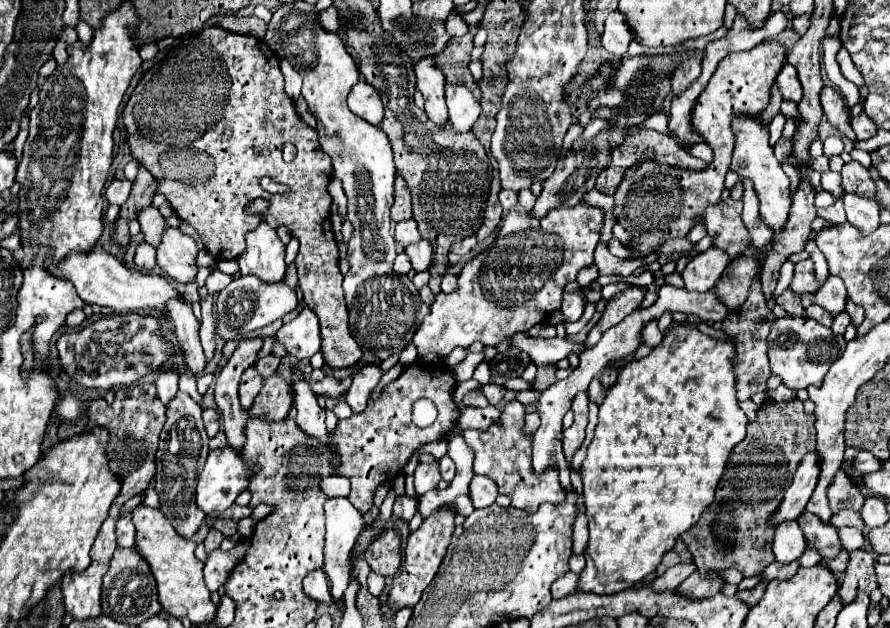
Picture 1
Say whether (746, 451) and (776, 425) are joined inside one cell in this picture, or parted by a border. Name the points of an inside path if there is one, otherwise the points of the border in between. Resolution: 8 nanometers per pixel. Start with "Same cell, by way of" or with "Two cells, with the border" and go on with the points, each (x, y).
Same cell, by way of (764, 440)

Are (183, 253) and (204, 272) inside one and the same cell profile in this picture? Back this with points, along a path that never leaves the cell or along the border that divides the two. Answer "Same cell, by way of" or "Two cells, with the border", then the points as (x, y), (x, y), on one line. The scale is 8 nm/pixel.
Two cells, with the border (166, 276), (176, 281), (176, 283), (189, 284), (196, 280), (197, 274), (199, 273), (199, 268)

